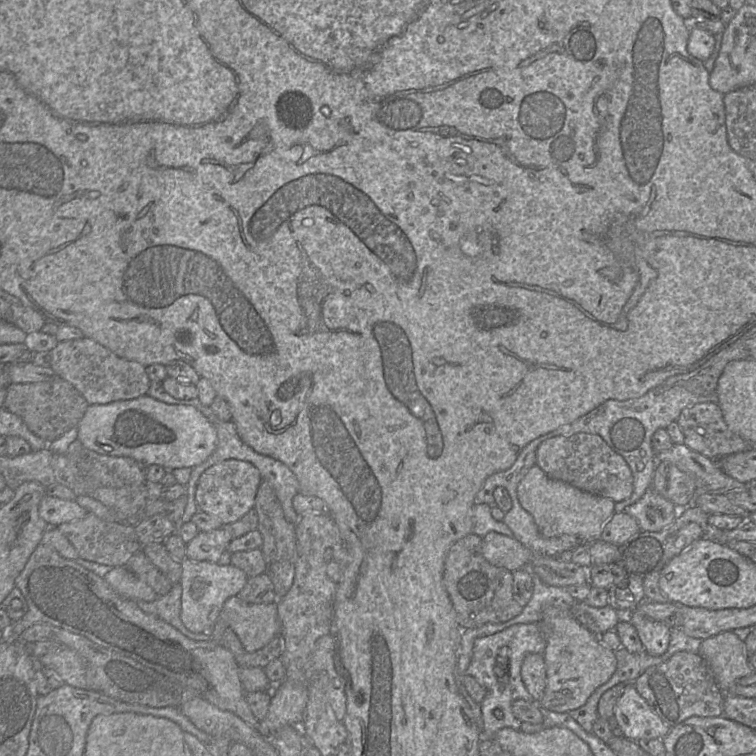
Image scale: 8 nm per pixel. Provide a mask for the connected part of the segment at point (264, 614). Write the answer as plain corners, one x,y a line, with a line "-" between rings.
233,596
225,601
218,619
227,623
249,653
266,646
281,629
276,602
248,604

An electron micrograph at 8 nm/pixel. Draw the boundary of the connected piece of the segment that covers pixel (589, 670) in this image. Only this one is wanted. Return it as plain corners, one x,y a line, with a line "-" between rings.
558,607
544,609
538,623
546,639
543,652
546,664
546,688
538,702
541,709
567,713
583,706
616,670
614,651
605,646
591,631
579,624
569,613

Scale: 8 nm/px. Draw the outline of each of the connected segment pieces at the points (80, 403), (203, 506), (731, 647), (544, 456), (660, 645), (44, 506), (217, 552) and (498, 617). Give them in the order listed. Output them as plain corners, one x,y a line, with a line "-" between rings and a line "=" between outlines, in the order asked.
58,376
44,382
11,384
4,401
4,409
19,416
31,432
47,443
78,426
88,406
77,389
=
229,459
209,467
201,475
195,500
199,511
218,518
223,526
234,523
254,508
262,481
260,471
251,462
=
732,631
701,640
698,654
724,693
737,680
753,673
745,644
=
576,433
570,436
556,435
544,440
536,451
536,464
548,477
614,502
632,495
633,475
623,457
613,451
601,436
591,433
=
635,610
621,614
621,620
629,622
637,630
646,653
651,656
662,656
667,652
670,642
668,626
651,620
=
44,496
40,501
39,514
49,527
84,518
88,511
76,500
65,500
53,496
=
225,528
200,532
186,546
186,559
217,563
227,551
231,537
=
473,533
458,539
444,563
443,583
462,629
506,622
523,610
513,596
513,572
489,563
482,554
481,543
481,537

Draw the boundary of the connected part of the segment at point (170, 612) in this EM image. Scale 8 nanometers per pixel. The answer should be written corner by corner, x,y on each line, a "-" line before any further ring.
178,583
173,585
167,594
158,596
158,598
152,602
138,600
136,603
143,612
161,618
187,638
195,641
211,641
212,639
209,632
192,633
184,626
180,618
181,593
182,587
181,584

